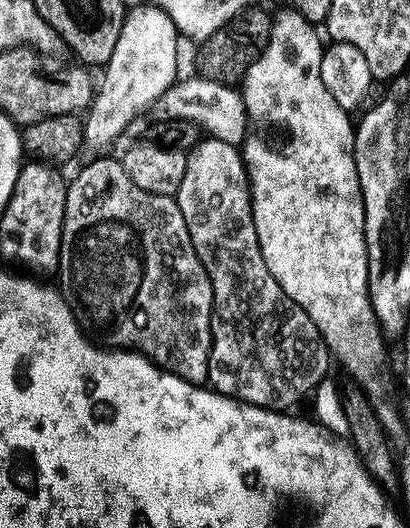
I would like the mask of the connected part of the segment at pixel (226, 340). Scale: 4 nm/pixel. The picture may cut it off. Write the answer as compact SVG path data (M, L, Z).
M203 138L195 149L190 149L185 178L181 178L177 193L185 226L189 226L189 238L193 238L193 250L197 250L197 258L201 258L209 274L213 290L207 378L210 387L223 396L232 396L234 400L258 408L291 410L302 396L310 397L321 381L328 379L329 353L309 314L305 314L302 306L281 290L277 278L273 278L273 274L269 274L269 266L265 266L251 213L251 185L243 171L243 158L236 145Z

